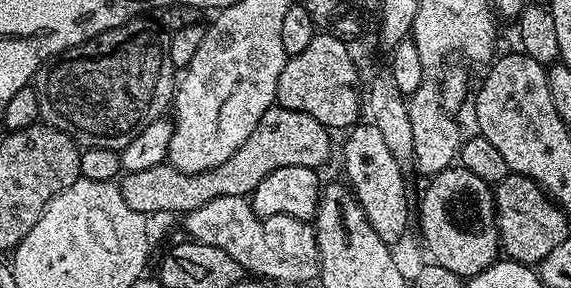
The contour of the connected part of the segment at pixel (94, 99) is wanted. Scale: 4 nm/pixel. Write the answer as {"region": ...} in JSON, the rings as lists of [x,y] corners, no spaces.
{"region":[[[147,17],[130,19],[117,29],[109,29],[81,45],[71,47],[62,55],[50,60],[49,66],[39,68],[33,86],[39,102],[39,118],[49,127],[70,135],[84,148],[100,147],[120,152],[145,125],[164,118],[163,111],[172,106],[177,90],[177,69],[169,57],[169,35]]]}

